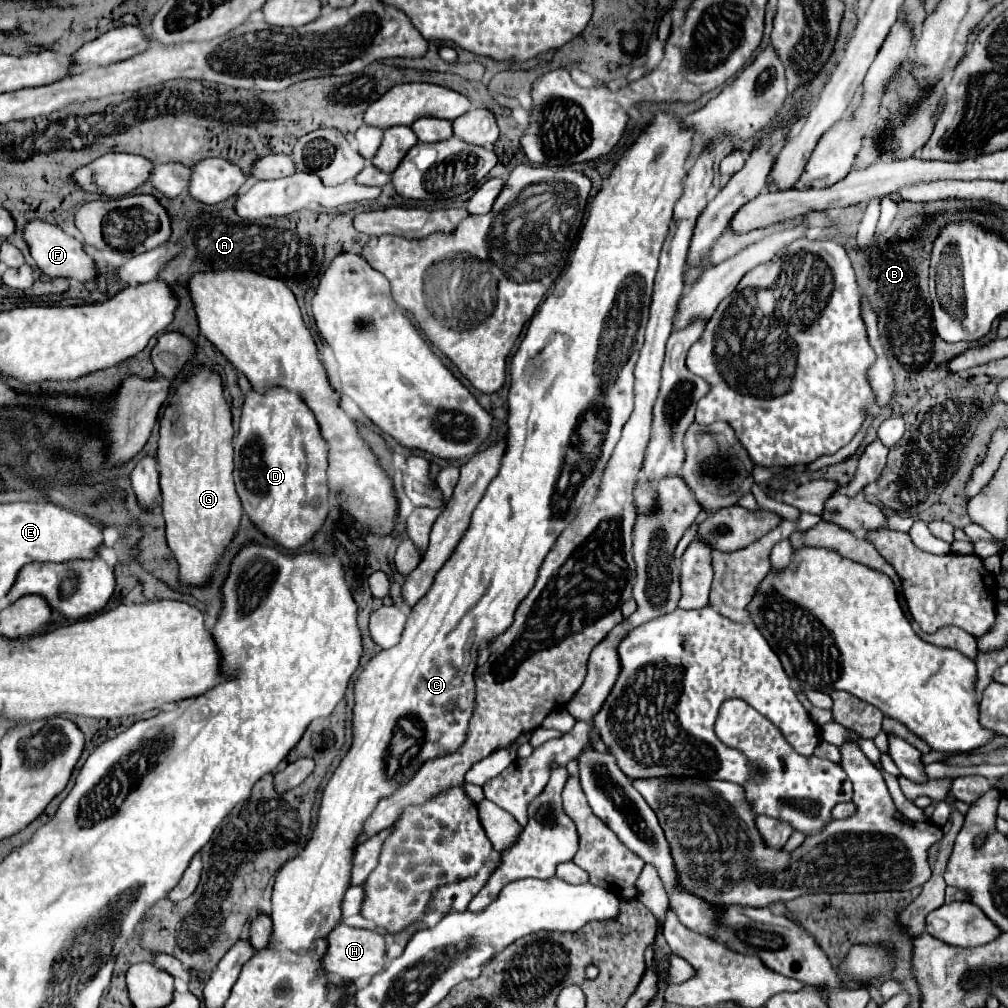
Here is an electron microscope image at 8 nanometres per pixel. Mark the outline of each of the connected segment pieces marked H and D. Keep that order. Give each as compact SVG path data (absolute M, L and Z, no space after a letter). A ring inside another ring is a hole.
M339 923L327 935L327 951L321 959L321 965L327 973L337 975L343 981L355 981L361 975L373 977L375 973L383 971L385 967L385 939L383 935L369 931L369 929L355 929L345 923Z
M279 385L265 393L249 389L233 449L235 487L249 519L281 547L301 547L323 525L331 505L325 475L329 447L313 411L297 391Z

